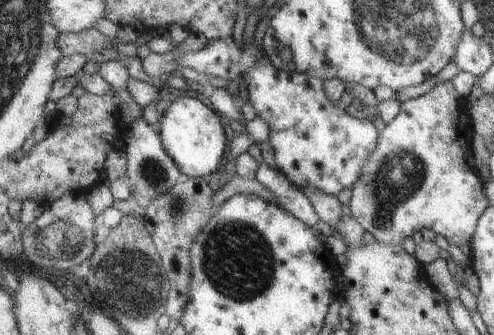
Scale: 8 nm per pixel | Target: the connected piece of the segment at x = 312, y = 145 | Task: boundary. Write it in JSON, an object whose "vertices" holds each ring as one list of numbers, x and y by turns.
{"vertices":[[233,35,221,39,212,39,199,51,180,56,176,73,184,68,192,68,202,75,220,76,228,82,244,79,248,86,249,102,254,105,258,116,269,124,269,140,273,146,275,166,285,174,299,189,312,187,327,195,338,195,344,188,352,188,360,178,362,167,367,158,378,146,378,129,369,119,354,118,338,103,331,102,324,93,322,79,308,73,279,71,263,49,263,44,248,42,243,38,242,46,236,44]]}

